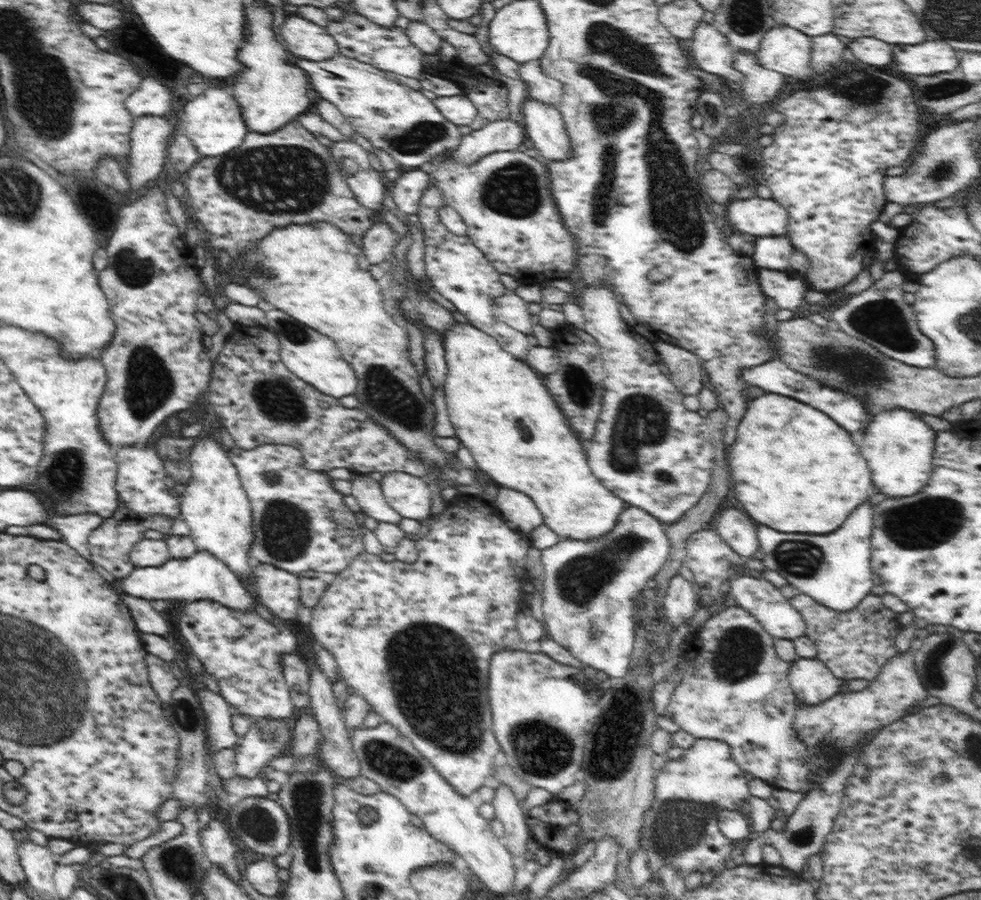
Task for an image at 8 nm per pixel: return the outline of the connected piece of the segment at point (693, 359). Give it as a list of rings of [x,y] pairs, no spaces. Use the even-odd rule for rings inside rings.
[[[659,342],[656,352],[669,370],[669,379],[683,395],[697,395],[702,389],[701,362],[692,352]]]

